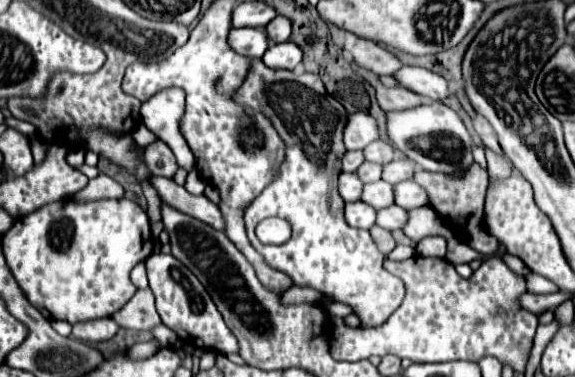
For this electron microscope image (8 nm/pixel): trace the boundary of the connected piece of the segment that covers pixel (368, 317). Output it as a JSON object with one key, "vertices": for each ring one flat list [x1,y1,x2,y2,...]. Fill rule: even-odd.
{"vertices":[[253,59,253,67,247,75,247,81,233,95,233,101,243,103,243,105,251,107,253,111,259,111,265,117,269,117,287,145,285,161,281,163,277,179,269,187,265,187,263,193,257,195,243,211,245,231,247,231,251,245,267,259,267,263,271,267,291,275,295,285,313,287,333,301,347,303,353,309,353,313,357,317,361,317,359,327,375,327,375,325,385,323,389,319,389,315,403,301,405,287,403,287,403,281,399,277,391,275,383,267,385,255,375,247,369,231,349,227,345,217,343,217,343,205,345,203,343,203,341,195,337,193,337,177,341,173,341,157,345,155,343,127,347,123,347,111,343,109,343,105,325,91,319,75,315,75,315,73,295,75,293,71,269,69,267,65,263,65,261,59],[273,215,287,219,293,227,291,239,283,245,265,245,255,235,257,223,267,219,267,217,273,217]]}

